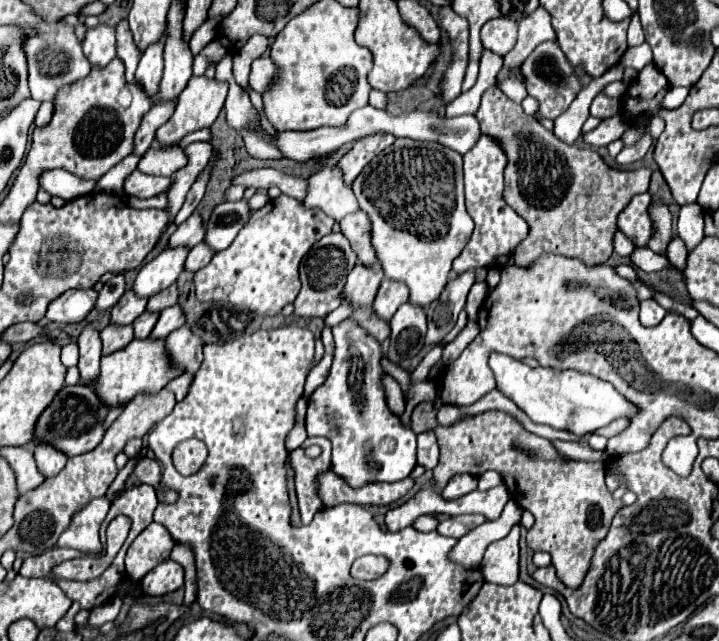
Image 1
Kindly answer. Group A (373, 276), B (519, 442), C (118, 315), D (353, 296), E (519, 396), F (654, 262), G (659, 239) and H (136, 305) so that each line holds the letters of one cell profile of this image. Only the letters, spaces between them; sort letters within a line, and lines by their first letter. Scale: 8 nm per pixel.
A D
B
C H
E
F
G

